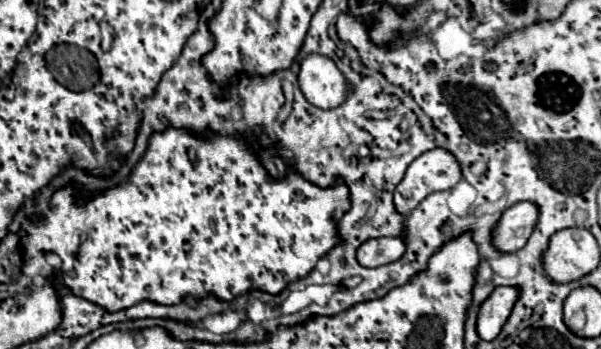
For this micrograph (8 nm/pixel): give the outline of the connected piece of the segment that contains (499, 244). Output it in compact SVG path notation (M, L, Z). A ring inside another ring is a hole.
M518 202L514 206L510 206L502 218L498 220L494 232L492 232L492 244L500 250L500 252L516 252L520 250L538 220L538 208L530 202Z

